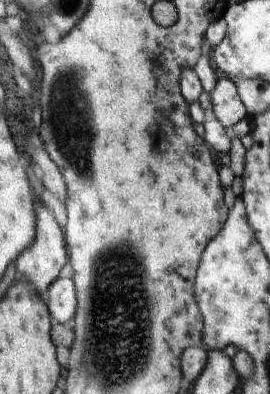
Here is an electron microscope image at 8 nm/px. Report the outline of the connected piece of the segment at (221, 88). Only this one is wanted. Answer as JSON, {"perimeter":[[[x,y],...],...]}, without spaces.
{"perimeter":[[[221,77],[215,85],[215,89],[210,92],[215,118],[225,125],[227,130],[235,126],[235,123],[248,113],[245,111],[245,105],[240,95],[237,95],[238,87],[235,85],[236,83],[233,83],[231,78]]]}

